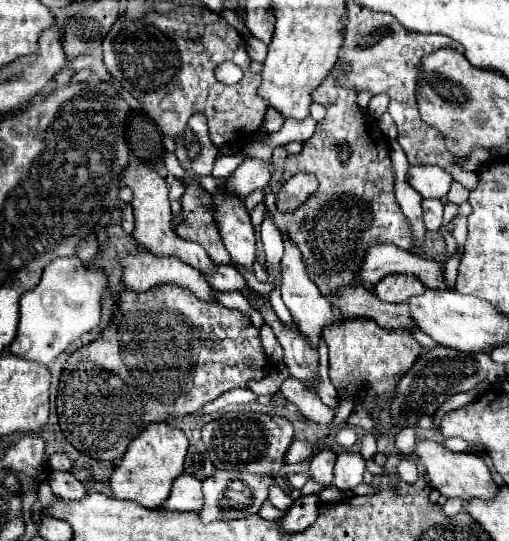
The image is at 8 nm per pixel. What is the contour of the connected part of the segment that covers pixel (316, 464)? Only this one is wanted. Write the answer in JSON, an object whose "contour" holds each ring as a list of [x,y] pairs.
{"contour":[[[329,448],[319,450],[319,452],[313,456],[313,460],[311,460],[311,470],[309,470],[309,472],[311,472],[311,476],[313,476],[319,484],[331,486],[331,482],[333,482],[335,458],[337,458],[337,454],[335,454],[333,450],[329,450]]]}

